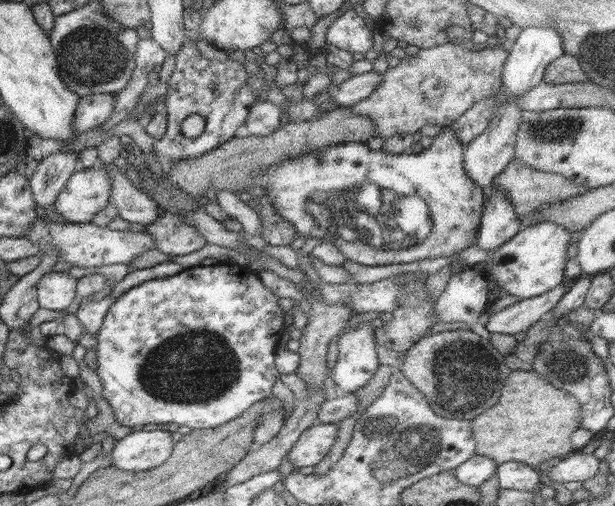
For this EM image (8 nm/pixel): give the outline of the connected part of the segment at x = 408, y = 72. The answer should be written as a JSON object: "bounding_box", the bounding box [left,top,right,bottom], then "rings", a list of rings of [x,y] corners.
{"bounding_box":[352,41,508,139],"rings":[[[450,41],[428,49],[419,48],[413,56],[406,55],[397,67],[389,67],[381,75],[381,81],[368,99],[352,106],[354,115],[366,115],[372,119],[376,133],[382,139],[396,134],[415,134],[424,125],[451,126],[457,117],[472,108],[478,101],[498,92],[503,85],[503,70],[508,57],[508,50],[499,43],[494,48],[474,50],[465,48],[460,42]]]}

